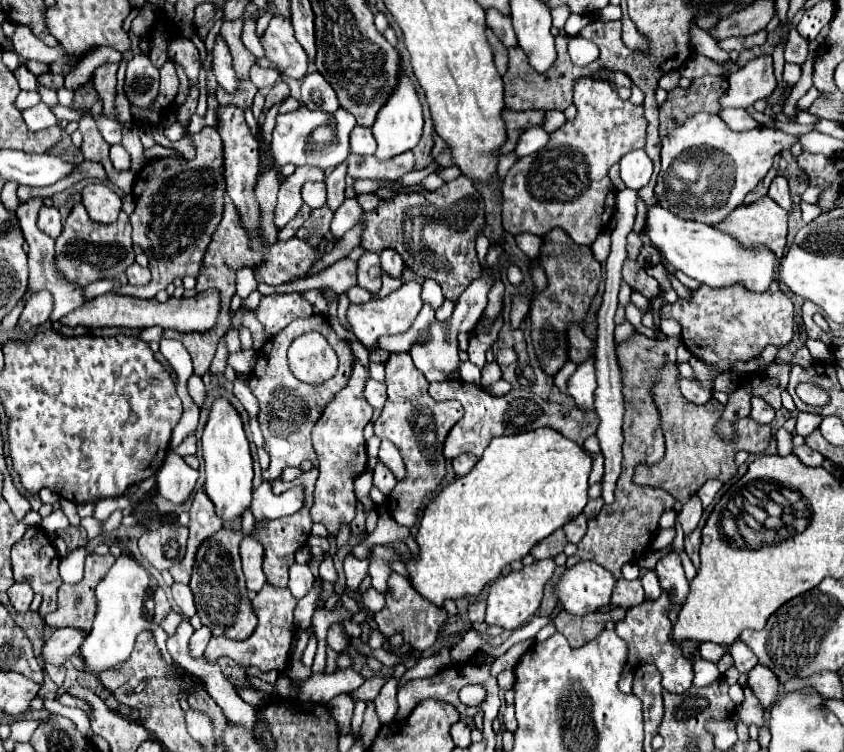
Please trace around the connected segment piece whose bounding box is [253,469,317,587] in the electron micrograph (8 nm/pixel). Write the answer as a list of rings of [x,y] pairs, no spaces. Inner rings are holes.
[[[311,469],[307,473],[303,473],[299,477],[299,485],[303,487],[305,493],[305,503],[301,507],[301,511],[297,511],[293,517],[285,517],[285,519],[275,519],[275,521],[267,521],[267,525],[259,523],[259,529],[253,533],[253,537],[257,541],[261,541],[261,545],[265,547],[265,559],[263,559],[263,573],[267,577],[267,583],[277,585],[277,587],[285,587],[289,581],[289,565],[295,561],[295,551],[299,547],[303,547],[303,543],[307,543],[309,539],[309,531],[311,531],[311,517],[309,517],[309,491],[313,491],[313,481],[317,479],[317,469]]]

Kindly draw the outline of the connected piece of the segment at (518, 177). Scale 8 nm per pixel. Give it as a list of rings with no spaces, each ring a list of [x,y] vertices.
[[[591,79],[577,81],[573,103],[575,103],[575,107],[577,107],[577,117],[575,117],[573,121],[567,121],[567,123],[565,123],[563,127],[559,127],[555,133],[551,133],[549,143],[547,143],[539,153],[531,153],[531,155],[527,155],[527,157],[521,157],[521,159],[509,169],[507,177],[503,179],[503,227],[505,227],[507,233],[517,235],[517,233],[529,231],[529,233],[535,233],[535,235],[543,237],[543,235],[547,235],[551,229],[559,227],[559,229],[563,229],[577,245],[591,245],[591,243],[595,241],[595,237],[609,225],[609,221],[611,221],[611,217],[613,217],[613,209],[615,209],[615,187],[613,187],[611,179],[607,177],[607,171],[609,171],[609,167],[611,167],[613,163],[617,163],[625,153],[629,153],[629,151],[633,151],[633,149],[641,149],[641,147],[645,145],[647,121],[645,121],[645,117],[643,117],[643,107],[633,105],[631,101],[621,101],[621,97],[617,95],[617,91],[615,91],[609,83],[605,83],[605,81],[591,81]]]

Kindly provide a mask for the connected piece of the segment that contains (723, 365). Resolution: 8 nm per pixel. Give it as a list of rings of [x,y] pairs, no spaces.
[[[701,285],[697,291],[693,291],[689,301],[677,299],[675,303],[667,303],[661,309],[661,317],[679,321],[683,327],[681,337],[683,337],[685,347],[693,355],[707,361],[709,365],[715,365],[719,369],[719,373],[729,371],[735,361],[747,361],[747,359],[757,357],[767,345],[783,347],[793,337],[793,303],[787,295],[781,293],[779,285],[773,285],[773,289],[769,289],[769,293],[749,293],[747,289],[741,289],[739,285],[729,287],[729,289],[713,289],[713,287]]]

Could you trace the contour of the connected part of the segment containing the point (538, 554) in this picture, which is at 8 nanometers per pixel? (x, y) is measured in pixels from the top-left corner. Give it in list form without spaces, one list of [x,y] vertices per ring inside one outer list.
[[[557,529],[557,533],[551,533],[549,537],[545,537],[545,541],[541,541],[541,545],[537,545],[537,549],[533,549],[533,557],[535,559],[547,559],[547,557],[555,557],[559,555],[567,545],[567,537],[563,533],[563,529]]]

